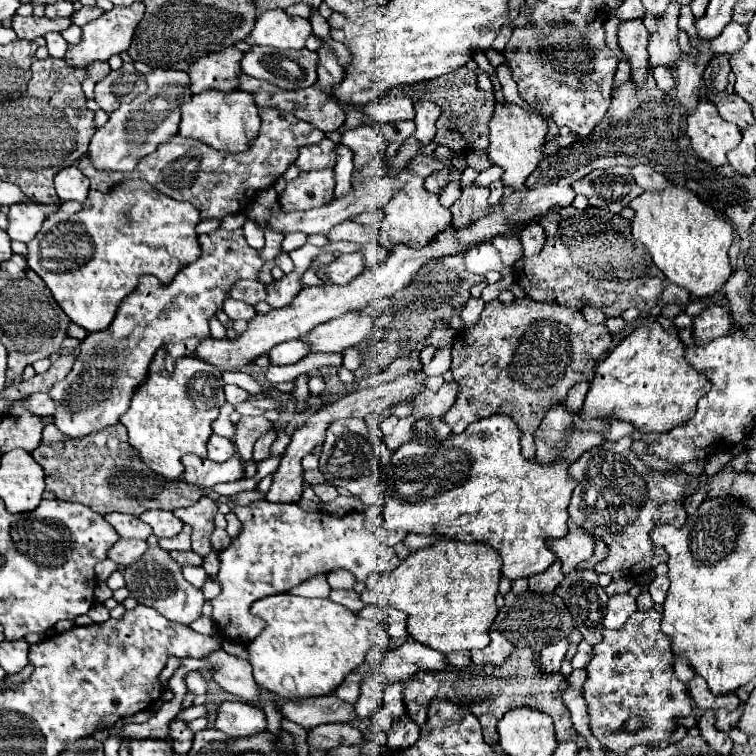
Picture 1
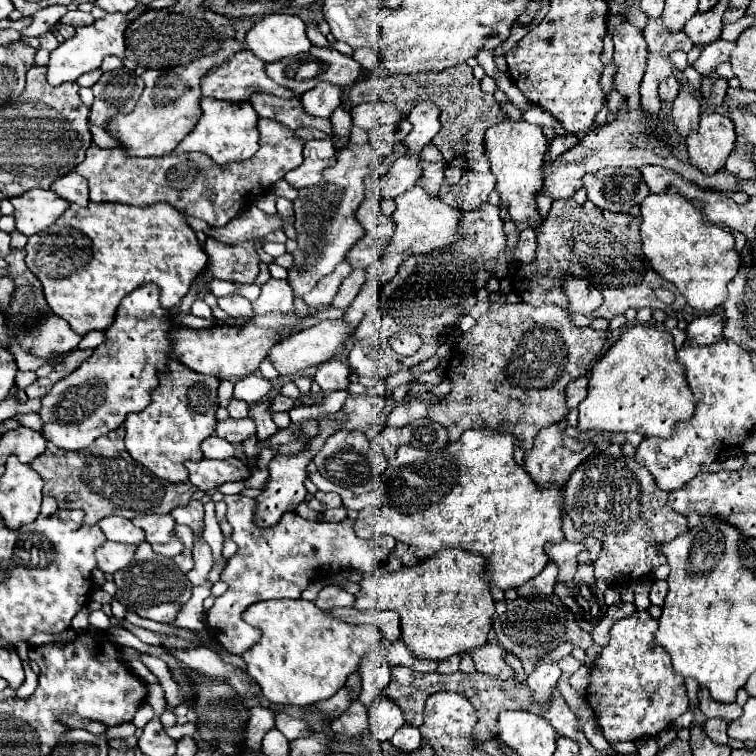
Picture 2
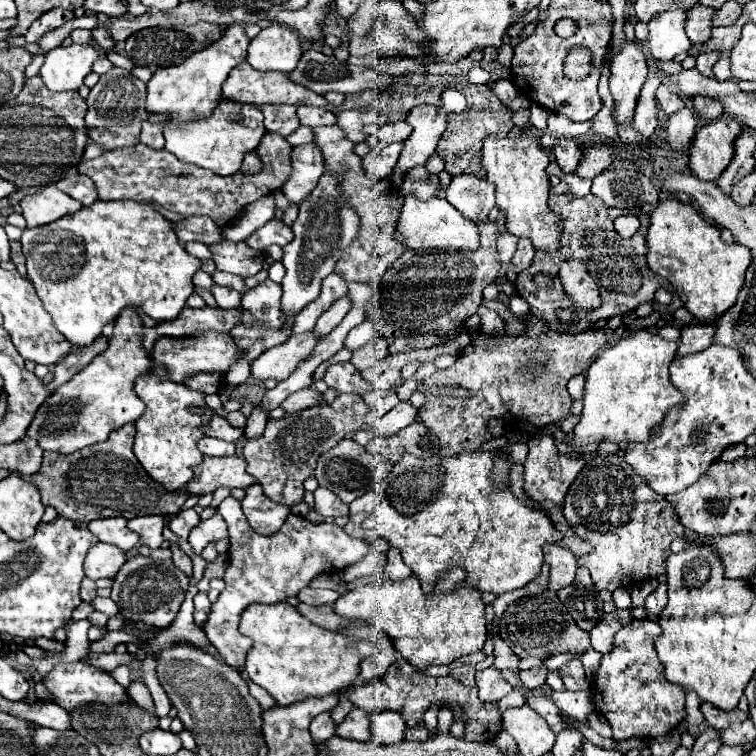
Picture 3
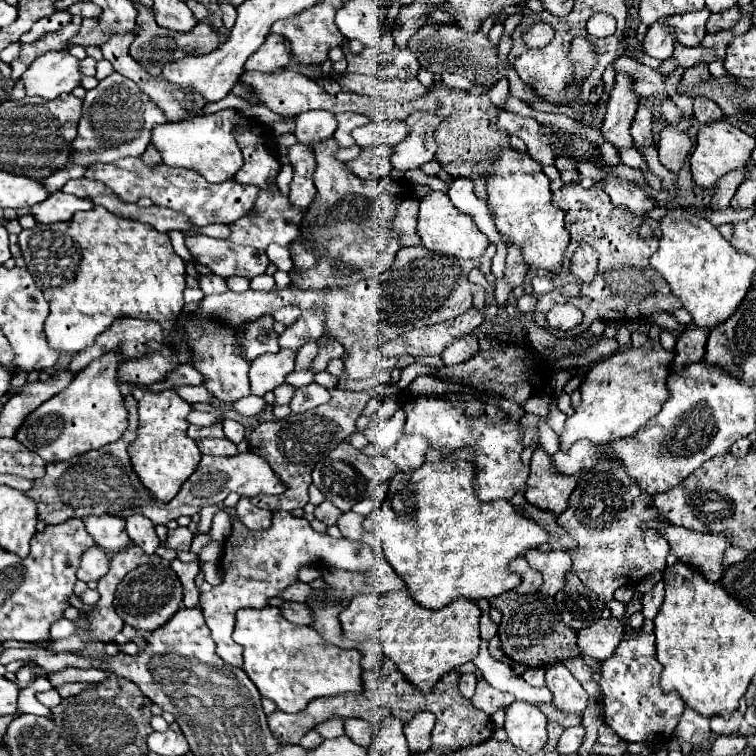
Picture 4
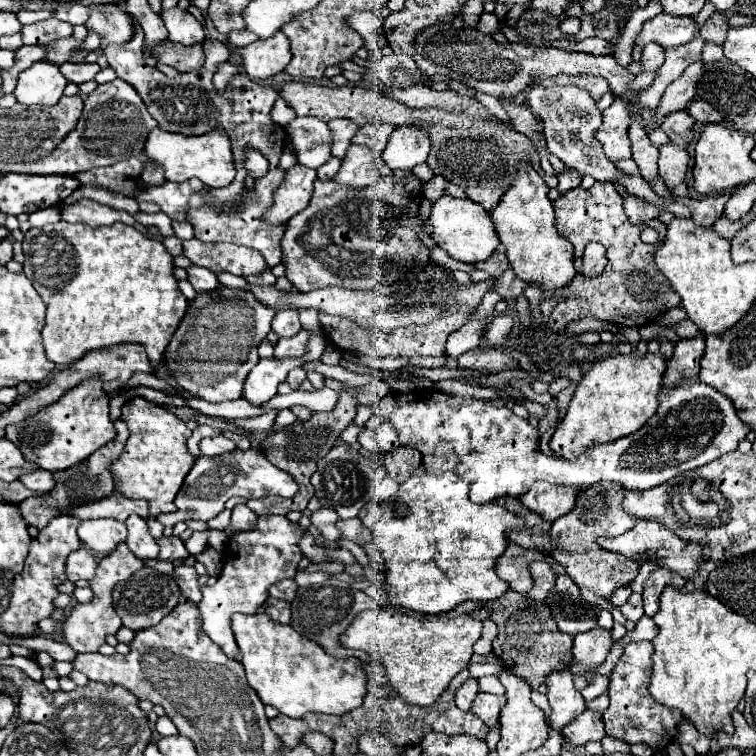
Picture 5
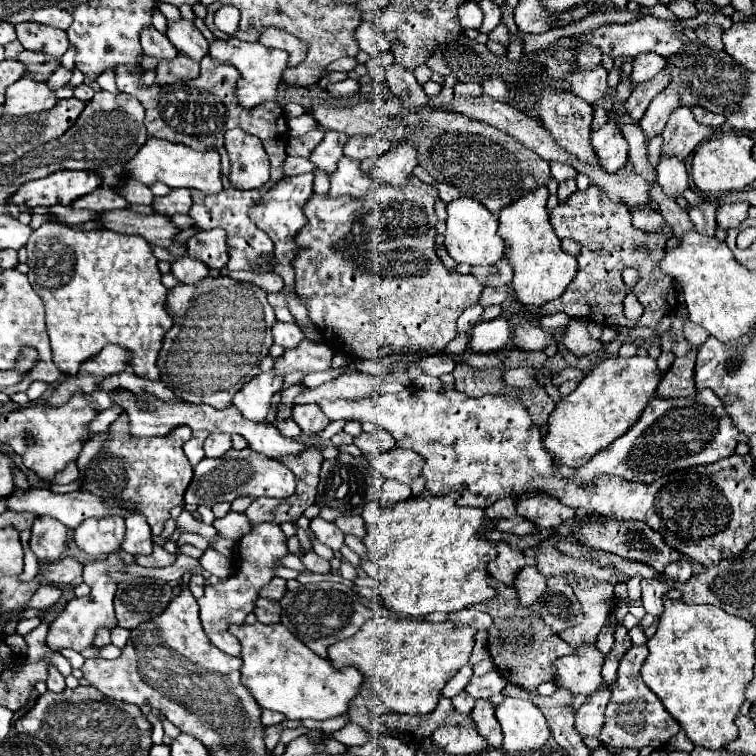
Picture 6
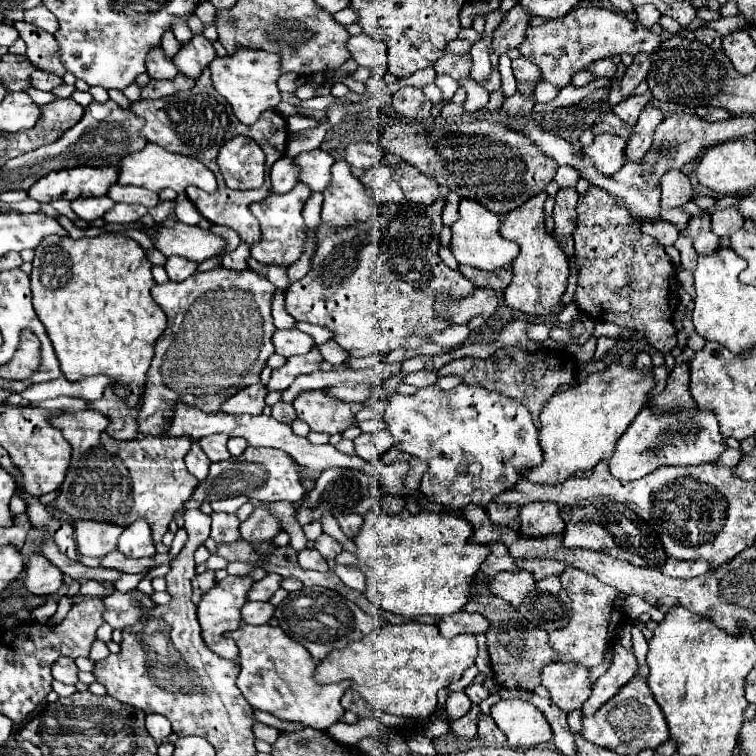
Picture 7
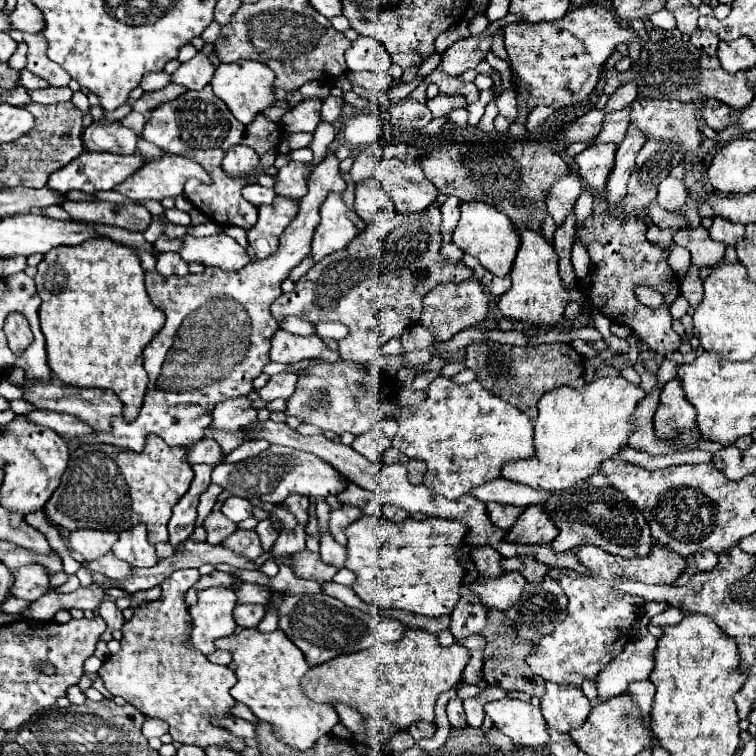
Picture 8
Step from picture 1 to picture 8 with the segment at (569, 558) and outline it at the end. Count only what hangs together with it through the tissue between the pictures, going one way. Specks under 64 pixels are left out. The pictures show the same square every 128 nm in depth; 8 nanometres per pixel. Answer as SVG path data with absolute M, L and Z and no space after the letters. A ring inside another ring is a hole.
M506 572L498 578L478 578L470 584L486 608L496 608L502 612L520 600L524 586L526 578L518 572Z

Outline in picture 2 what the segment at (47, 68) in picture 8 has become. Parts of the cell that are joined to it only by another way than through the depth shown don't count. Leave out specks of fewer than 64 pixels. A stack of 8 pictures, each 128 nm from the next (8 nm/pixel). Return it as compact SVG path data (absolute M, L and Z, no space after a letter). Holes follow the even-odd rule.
M54 4L54 6L50 6L50 8L44 8L42 12L36 12L36 14L34 14L34 22L32 22L28 28L22 30L22 36L40 36L40 34L52 30L52 26L56 26L58 20L60 20L66 12L68 12L68 8L62 6L62 4L60 4L60 6Z

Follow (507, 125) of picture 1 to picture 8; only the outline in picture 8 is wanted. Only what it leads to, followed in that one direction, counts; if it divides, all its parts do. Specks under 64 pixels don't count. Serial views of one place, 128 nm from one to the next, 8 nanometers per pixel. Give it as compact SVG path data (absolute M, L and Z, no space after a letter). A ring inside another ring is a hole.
M516 228L520 236L520 250L512 264L512 288L500 296L498 308L504 316L528 322L528 324L556 324L568 302L576 300L582 302L582 294L578 290L568 290L562 284L562 278L558 274L558 256L554 246L542 236L542 232L534 232L528 228Z

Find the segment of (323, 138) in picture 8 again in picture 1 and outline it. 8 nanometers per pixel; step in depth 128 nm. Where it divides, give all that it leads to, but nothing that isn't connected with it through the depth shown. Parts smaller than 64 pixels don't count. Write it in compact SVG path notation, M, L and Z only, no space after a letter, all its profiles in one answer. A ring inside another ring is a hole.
M266 10L258 16L256 26L252 30L252 38L256 44L274 46L280 50L300 50L306 40L312 36L310 20L300 16L288 16L286 10Z

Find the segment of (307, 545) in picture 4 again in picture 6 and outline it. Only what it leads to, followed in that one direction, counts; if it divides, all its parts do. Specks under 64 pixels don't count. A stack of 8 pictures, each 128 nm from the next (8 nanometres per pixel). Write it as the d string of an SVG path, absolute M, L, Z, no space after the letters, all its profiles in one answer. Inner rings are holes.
M256 524L250 534L246 534L238 542L238 560L236 560L236 572L228 576L224 582L208 584L204 588L204 596L198 600L200 606L200 620L206 636L210 642L220 648L222 652L230 656L240 656L240 644L234 634L230 634L230 624L242 624L246 616L254 610L258 590L266 586L274 578L274 568L278 566L278 560L284 558L288 552L286 546L286 534L278 524Z

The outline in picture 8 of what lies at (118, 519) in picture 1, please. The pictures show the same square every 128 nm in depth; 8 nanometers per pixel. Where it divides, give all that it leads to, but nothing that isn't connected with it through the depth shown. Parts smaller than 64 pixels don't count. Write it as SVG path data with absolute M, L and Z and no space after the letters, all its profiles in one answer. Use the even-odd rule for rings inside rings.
M78 528L70 532L70 548L80 552L88 562L104 556L112 550L112 544L118 540L116 532L104 532L104 530L90 530L90 528Z

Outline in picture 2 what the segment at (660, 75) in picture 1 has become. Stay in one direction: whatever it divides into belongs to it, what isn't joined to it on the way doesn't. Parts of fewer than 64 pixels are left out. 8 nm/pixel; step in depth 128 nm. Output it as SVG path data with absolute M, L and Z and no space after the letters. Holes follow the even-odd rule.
M674 76L666 78L666 80L664 80L664 82L660 82L660 86L658 86L660 98L662 98L664 102L674 100L674 98L676 98L676 94L678 94L678 90L680 90L680 84L678 84L678 80L676 80Z

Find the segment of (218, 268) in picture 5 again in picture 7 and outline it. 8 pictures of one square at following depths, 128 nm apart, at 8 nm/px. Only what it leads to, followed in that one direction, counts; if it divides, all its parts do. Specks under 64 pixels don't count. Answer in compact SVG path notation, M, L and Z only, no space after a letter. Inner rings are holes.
M212 226L210 230L212 230L214 234L220 234L220 236L224 238L224 242L226 242L226 252L238 248L240 238L238 238L238 234L236 234L234 230L230 230L230 228L226 228L226 226Z

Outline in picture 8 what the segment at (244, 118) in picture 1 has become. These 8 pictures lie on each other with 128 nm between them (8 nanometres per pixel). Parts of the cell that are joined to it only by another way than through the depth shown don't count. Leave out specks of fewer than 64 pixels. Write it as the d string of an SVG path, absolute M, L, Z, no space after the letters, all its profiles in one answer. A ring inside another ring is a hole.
M162 154L160 158L152 158L152 160L146 160L142 168L138 168L126 182L118 184L114 190L118 190L120 194L128 196L130 200L134 202L142 202L146 198L154 198L154 200L162 200L162 198L173 197L183 194L184 185L186 180L190 178L198 178L202 180L204 184L210 184L210 176L206 174L206 170L188 160L188 158L182 158L182 156L174 156L174 154Z

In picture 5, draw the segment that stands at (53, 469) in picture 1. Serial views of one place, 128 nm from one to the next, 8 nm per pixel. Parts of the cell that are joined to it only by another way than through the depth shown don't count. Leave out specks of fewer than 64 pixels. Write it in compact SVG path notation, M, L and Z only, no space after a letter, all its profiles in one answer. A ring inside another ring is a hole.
M122 418L116 420L116 430L118 430L118 436L98 448L92 456L86 458L86 462L80 462L72 468L66 468L66 470L58 470L54 472L54 480L56 480L56 486L46 492L44 496L30 496L26 500L22 500L20 504L20 512L24 516L24 520L28 522L28 526L36 526L36 528L44 528L52 518L64 514L64 512L70 512L70 508L76 508L78 504L88 504L88 500L102 500L106 496L112 496L116 494L116 482L114 482L114 474L110 472L110 464L114 464L114 460L118 460L118 456L122 454L124 450L124 444L130 436L128 432L128 426Z

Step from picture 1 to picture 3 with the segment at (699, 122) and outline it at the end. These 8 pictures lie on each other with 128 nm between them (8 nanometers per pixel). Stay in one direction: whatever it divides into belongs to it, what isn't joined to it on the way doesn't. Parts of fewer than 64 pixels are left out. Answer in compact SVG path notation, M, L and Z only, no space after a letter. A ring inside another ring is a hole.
M726 116L712 120L710 124L702 126L694 140L692 140L692 148L690 148L690 170L702 178L702 180L718 180L718 176L726 170L726 166L730 164L732 156L734 156L734 140L736 136L742 132L742 126L736 120L728 120Z

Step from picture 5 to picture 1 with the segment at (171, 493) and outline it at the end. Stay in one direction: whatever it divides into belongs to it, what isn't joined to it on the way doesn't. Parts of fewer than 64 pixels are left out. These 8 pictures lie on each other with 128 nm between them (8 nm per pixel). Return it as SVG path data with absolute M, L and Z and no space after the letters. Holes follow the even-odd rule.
M166 348L156 352L148 378L134 390L130 408L120 416L120 422L128 428L128 442L140 452L142 462L164 478L176 480L184 470L180 464L182 454L206 454L206 442L212 436L212 422L218 418L226 398L222 390L222 372L218 372L218 368L210 368L210 364L202 364L202 360L180 358L170 374L164 368L164 358Z

